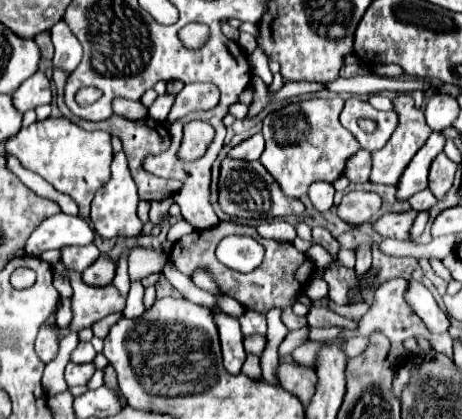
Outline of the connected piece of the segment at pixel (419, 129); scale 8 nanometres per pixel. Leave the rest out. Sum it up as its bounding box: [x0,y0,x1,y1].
[370,95,432,185]

